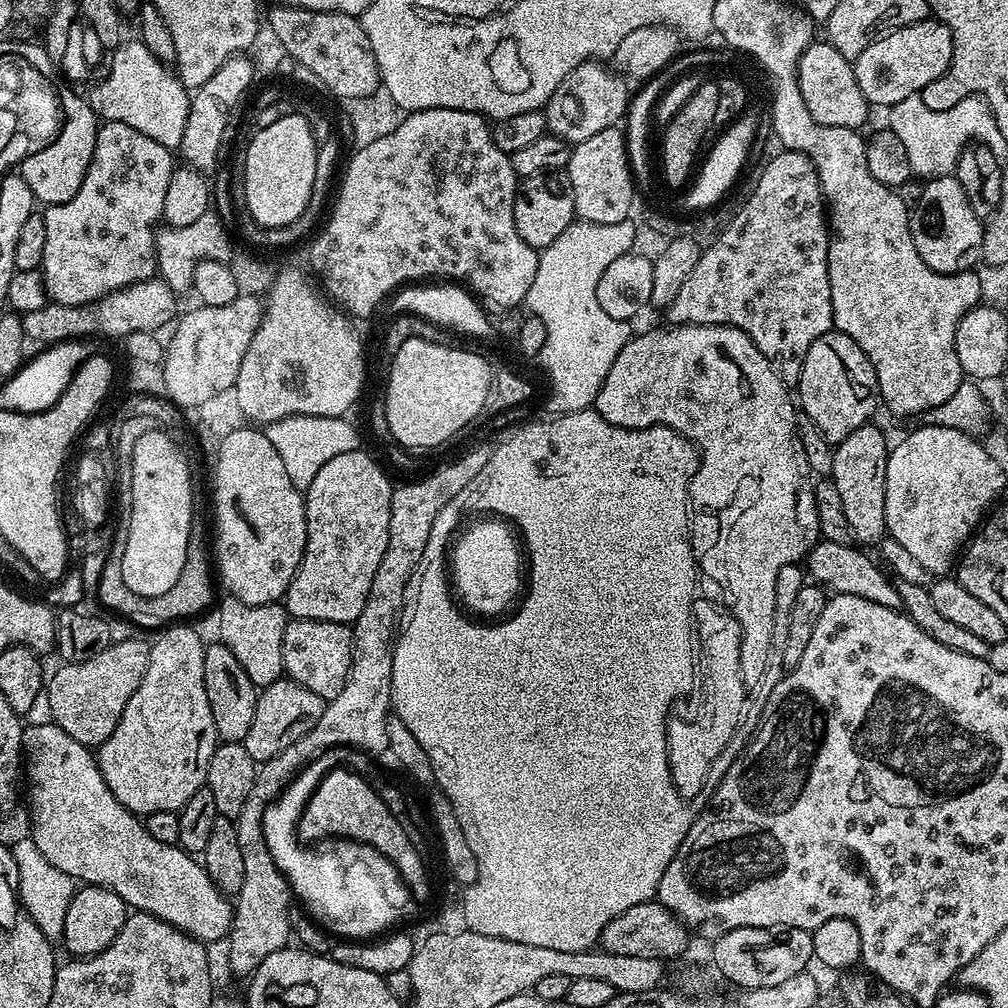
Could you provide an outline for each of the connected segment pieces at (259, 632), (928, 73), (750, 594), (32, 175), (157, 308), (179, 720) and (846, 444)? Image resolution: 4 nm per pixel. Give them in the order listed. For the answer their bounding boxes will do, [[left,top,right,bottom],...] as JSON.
[[219,595,289,689],[854,18,954,105],[594,324,821,623],[18,104,98,205],[23,278,177,346],[95,622,218,818],[830,422,890,546]]

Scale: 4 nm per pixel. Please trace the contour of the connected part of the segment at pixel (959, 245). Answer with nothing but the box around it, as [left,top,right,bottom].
[908,175,984,276]

